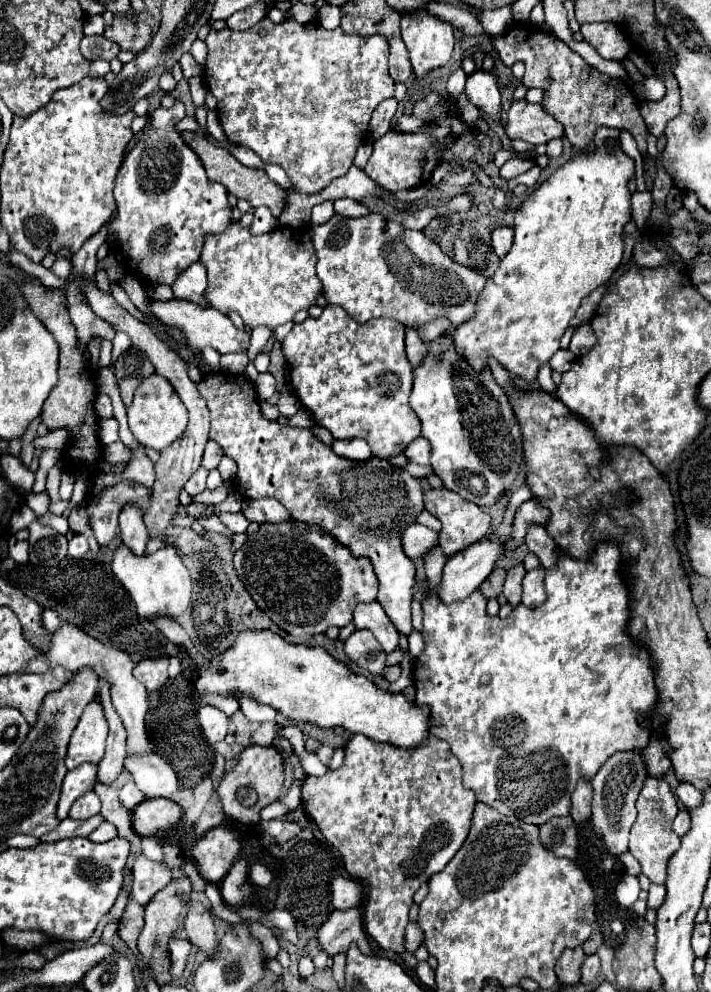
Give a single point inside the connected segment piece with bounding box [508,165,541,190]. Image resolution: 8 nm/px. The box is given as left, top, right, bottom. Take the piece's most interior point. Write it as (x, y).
(531, 178)

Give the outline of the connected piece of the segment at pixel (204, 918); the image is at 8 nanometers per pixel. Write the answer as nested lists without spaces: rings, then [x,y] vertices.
[[[188,902],[188,914],[186,914],[184,928],[186,928],[188,940],[194,946],[198,946],[208,958],[216,958],[218,940],[216,940],[212,914],[204,910],[200,902]]]

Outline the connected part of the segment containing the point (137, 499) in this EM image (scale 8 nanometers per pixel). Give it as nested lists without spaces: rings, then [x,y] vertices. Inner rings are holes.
[[[118,482],[114,486],[102,488],[94,504],[86,506],[88,522],[94,530],[98,544],[110,544],[118,534],[118,514],[126,504],[136,504],[142,508],[142,514],[150,508],[150,488],[136,482]]]

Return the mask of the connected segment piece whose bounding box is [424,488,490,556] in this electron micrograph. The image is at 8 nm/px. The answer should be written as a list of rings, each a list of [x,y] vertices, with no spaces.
[[[446,488],[426,490],[424,506],[434,516],[442,516],[442,550],[446,556],[488,534],[490,516],[480,506],[460,500],[456,492],[448,492]]]

